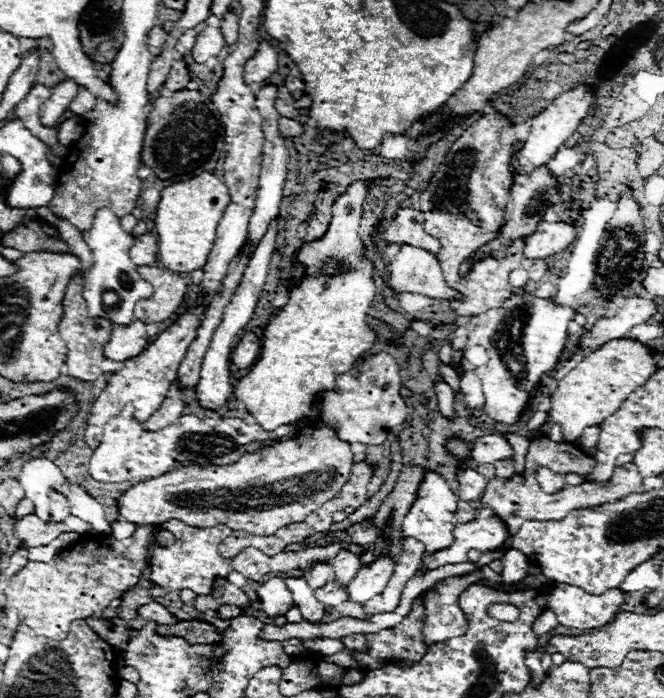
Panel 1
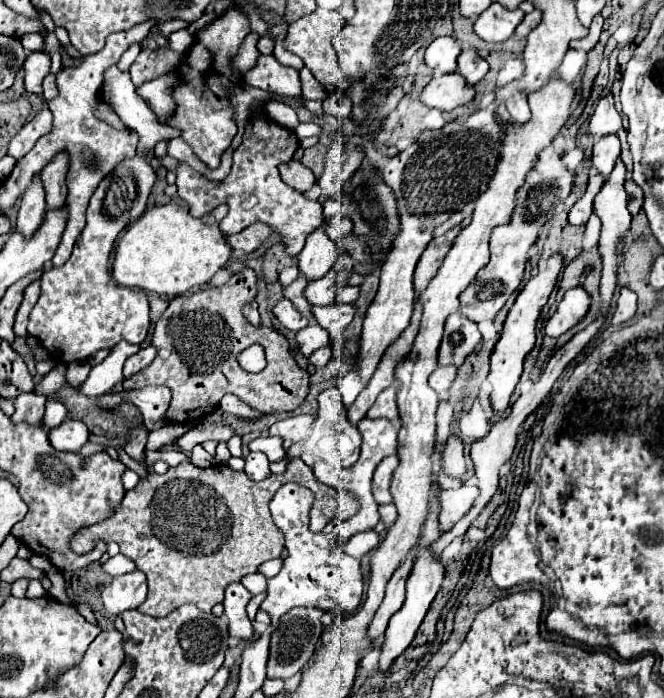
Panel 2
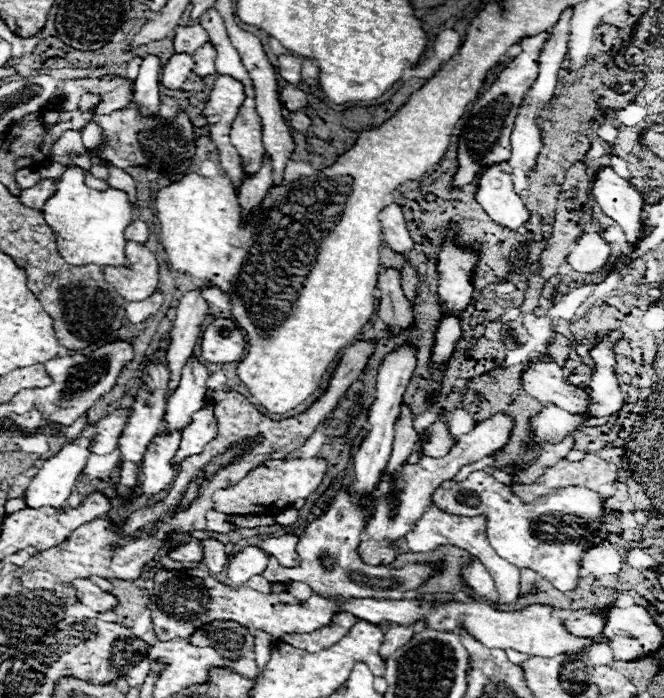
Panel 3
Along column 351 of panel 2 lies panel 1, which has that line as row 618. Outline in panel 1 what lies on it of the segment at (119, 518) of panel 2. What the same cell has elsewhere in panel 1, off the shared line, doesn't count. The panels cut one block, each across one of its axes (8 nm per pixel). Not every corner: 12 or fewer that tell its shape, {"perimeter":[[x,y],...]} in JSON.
{"perimeter":[[492,604],[488,614],[496,620],[512,622],[518,608],[512,604]]}

